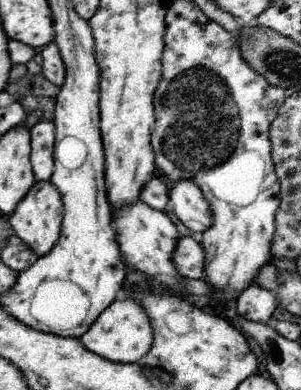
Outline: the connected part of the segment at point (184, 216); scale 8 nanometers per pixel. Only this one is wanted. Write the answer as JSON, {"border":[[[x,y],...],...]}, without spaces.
{"border":[[[181,180],[169,184],[169,210],[187,226],[193,234],[205,234],[213,226],[213,212],[209,200],[197,184],[191,180]]]}

